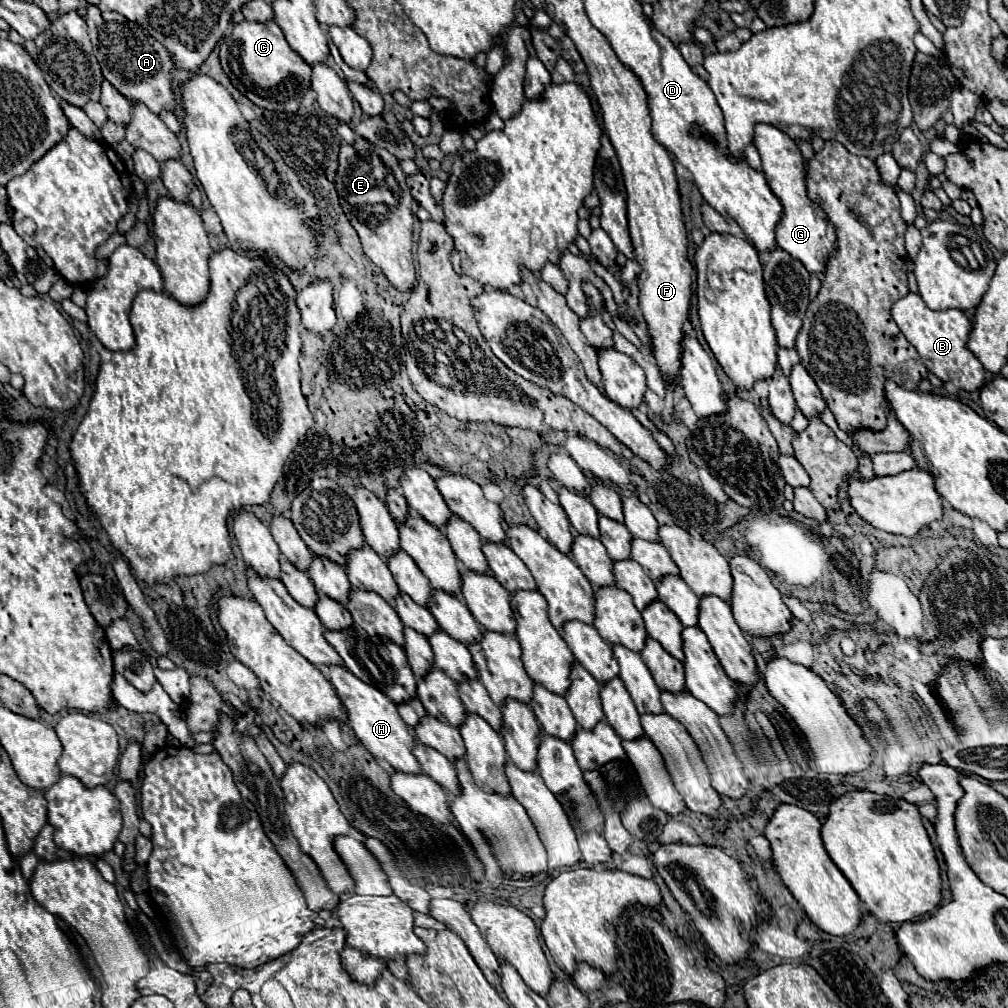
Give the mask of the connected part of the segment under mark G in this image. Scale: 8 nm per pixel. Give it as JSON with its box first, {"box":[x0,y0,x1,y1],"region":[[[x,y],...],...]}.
{"box":[754,124,836,272],"region":[[[756,124],[754,126],[754,146],[760,152],[762,158],[762,172],[766,174],[768,186],[774,192],[774,196],[782,202],[782,218],[776,228],[776,242],[782,250],[786,250],[790,256],[798,258],[808,272],[824,272],[826,260],[830,252],[836,246],[836,234],[832,224],[826,216],[822,216],[820,206],[816,206],[806,196],[806,184],[804,184],[804,156],[798,150],[796,142],[788,138],[782,130],[778,130],[772,124]]]}

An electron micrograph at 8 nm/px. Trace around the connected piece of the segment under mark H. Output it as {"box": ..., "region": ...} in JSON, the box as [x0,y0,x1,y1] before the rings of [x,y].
{"box":[328,666,422,774],"region":[[[330,666],[328,676],[330,676],[332,686],[336,688],[336,694],[340,696],[340,700],[346,708],[348,726],[354,730],[354,734],[366,746],[366,750],[374,758],[386,760],[394,770],[408,772],[408,774],[422,772],[418,760],[412,754],[412,746],[414,746],[416,738],[412,736],[412,730],[398,716],[396,704],[384,692],[380,692],[378,688],[374,688],[370,684],[364,684],[360,678],[356,678],[350,670],[346,670],[342,666]]]}

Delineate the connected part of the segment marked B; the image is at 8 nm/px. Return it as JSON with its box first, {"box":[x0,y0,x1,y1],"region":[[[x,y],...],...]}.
{"box":[892,294,984,390],"region":[[[906,294],[904,298],[892,304],[892,318],[898,324],[906,340],[918,350],[926,368],[934,372],[942,382],[952,382],[962,390],[978,390],[984,382],[984,366],[978,358],[966,348],[966,338],[970,332],[970,320],[962,310],[930,310],[920,294]]]}

